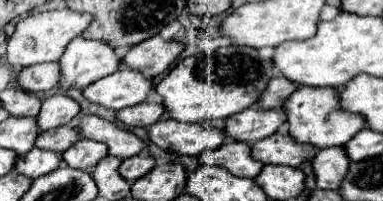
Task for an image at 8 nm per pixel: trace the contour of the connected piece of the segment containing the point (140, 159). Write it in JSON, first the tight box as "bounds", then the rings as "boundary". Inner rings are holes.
{"bounds":[119,155,155,181],"boundary":[[[137,155],[131,159],[125,159],[119,167],[119,173],[127,179],[127,181],[137,181],[139,177],[147,175],[151,169],[155,167],[155,159],[151,155]]]}

